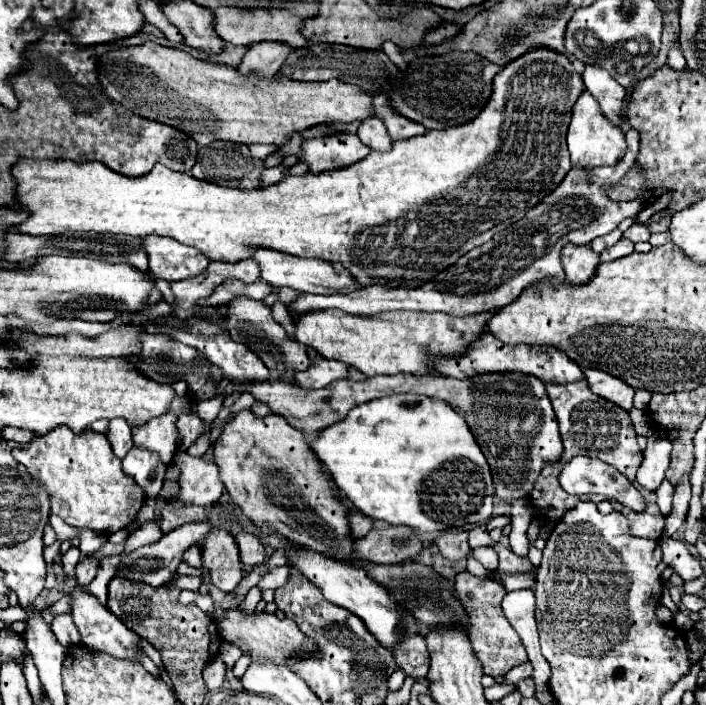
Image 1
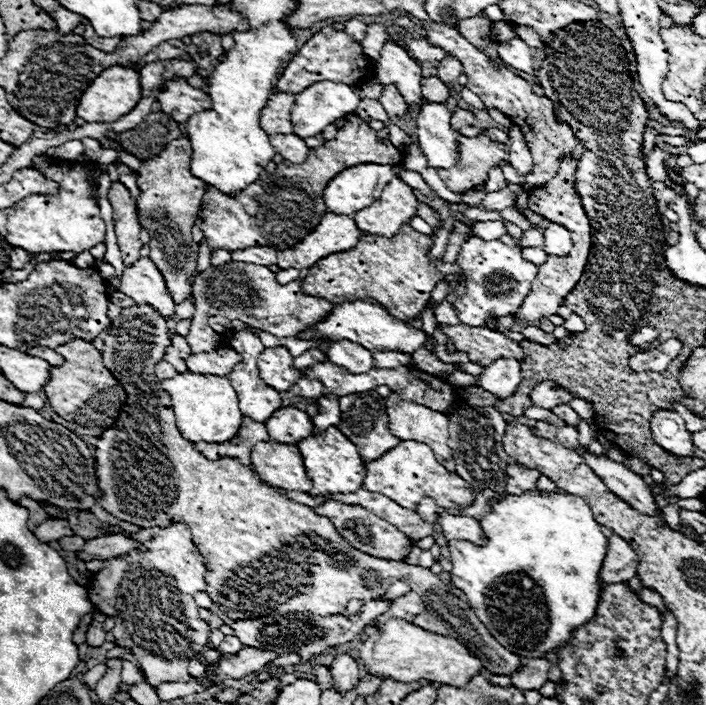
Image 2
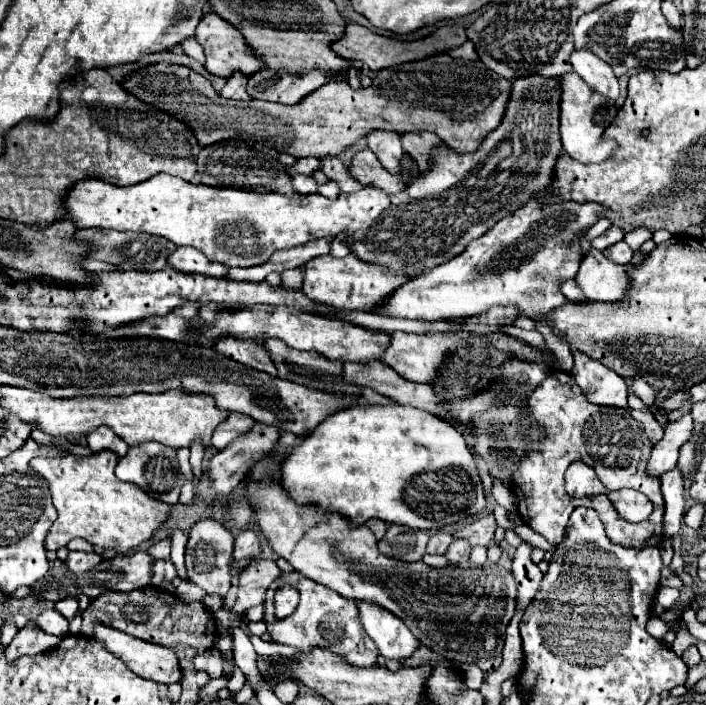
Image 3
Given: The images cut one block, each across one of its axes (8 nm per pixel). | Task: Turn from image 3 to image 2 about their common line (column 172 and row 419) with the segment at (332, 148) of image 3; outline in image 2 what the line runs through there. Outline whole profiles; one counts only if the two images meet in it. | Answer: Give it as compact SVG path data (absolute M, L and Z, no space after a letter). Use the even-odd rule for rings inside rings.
M76 338L64 346L58 346L56 350L58 354L64 356L66 362L62 366L54 366L52 378L44 386L44 392L48 396L52 410L64 420L76 422L88 428L94 436L96 434L100 436L104 430L108 430L114 424L122 406L126 404L124 388L104 366L102 354L92 346L92 342Z

